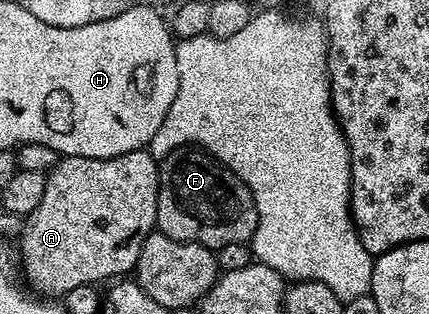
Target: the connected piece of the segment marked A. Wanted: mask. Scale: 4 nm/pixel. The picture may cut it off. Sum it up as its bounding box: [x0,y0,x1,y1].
[17,151,159,298]

